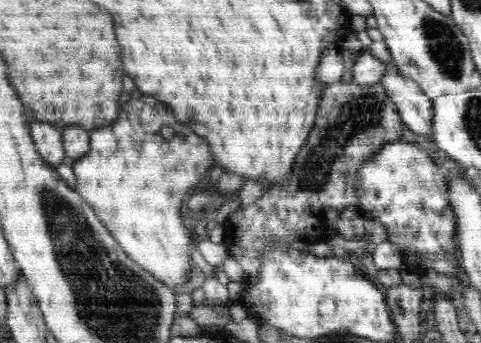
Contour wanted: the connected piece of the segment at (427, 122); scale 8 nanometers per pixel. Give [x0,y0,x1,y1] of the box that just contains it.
[379,64,433,138]

